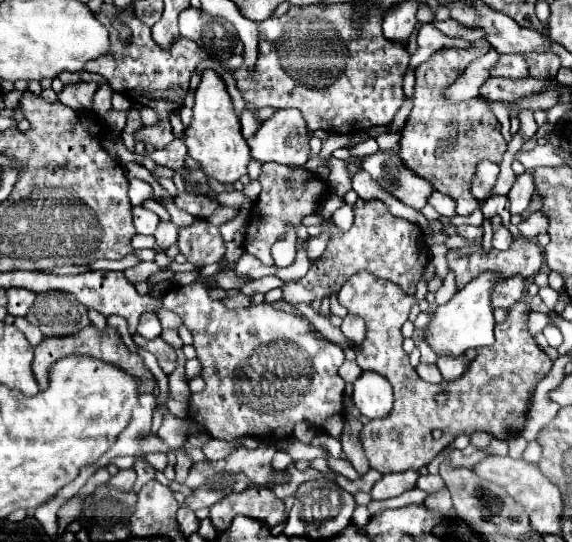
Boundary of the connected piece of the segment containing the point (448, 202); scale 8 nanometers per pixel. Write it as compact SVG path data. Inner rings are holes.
M437 191L433 193L433 195L437 195L437 197L441 197L441 201L439 199L435 199L433 197L433 207L439 211L439 215L443 217L451 218L456 215L456 202L447 195L439 195ZM441 203L441 205L439 205Z

